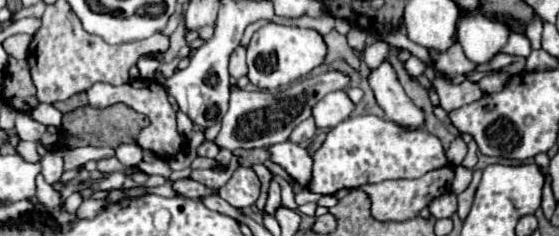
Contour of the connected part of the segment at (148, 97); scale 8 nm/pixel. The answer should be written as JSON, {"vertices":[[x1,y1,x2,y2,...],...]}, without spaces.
{"vertices":[[131,80,127,84,121,86,111,86,111,84,95,84,87,90,89,96,89,104,93,108,109,108,117,102,133,108,139,114,145,114,151,124,147,128,143,128,143,132,139,134,139,146,145,150,151,150,153,154,157,154,159,158,175,158,179,152,187,150,187,140,179,134,177,130,177,122,175,122,175,108,169,104,167,100,167,92,163,88,163,84,155,82,155,80]]}

